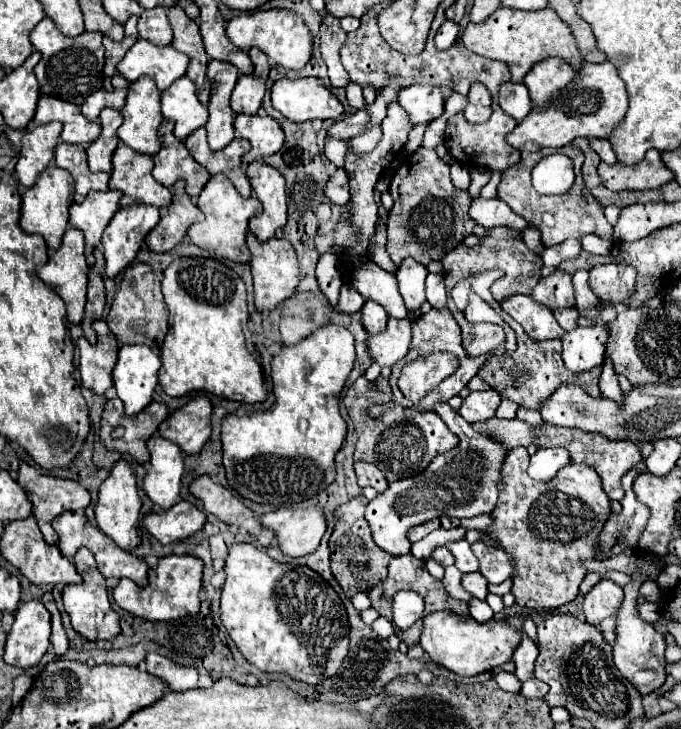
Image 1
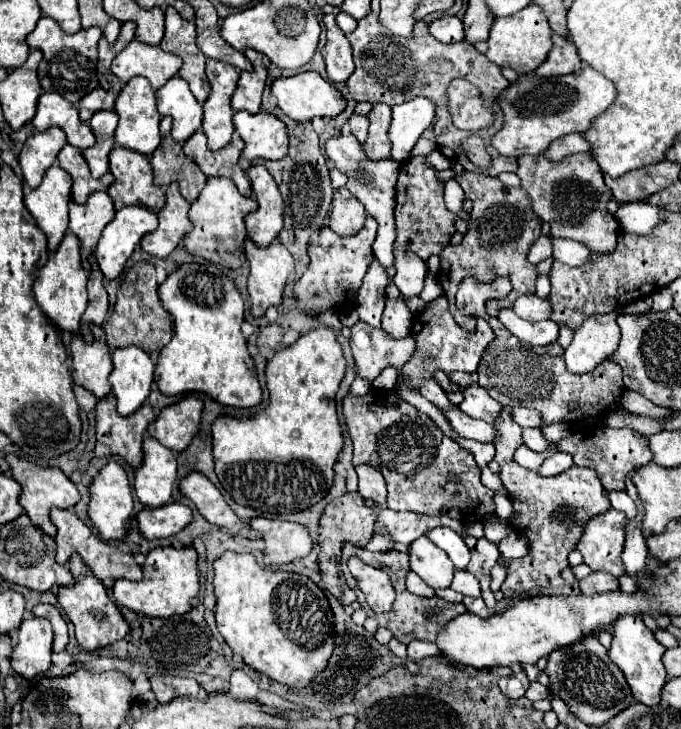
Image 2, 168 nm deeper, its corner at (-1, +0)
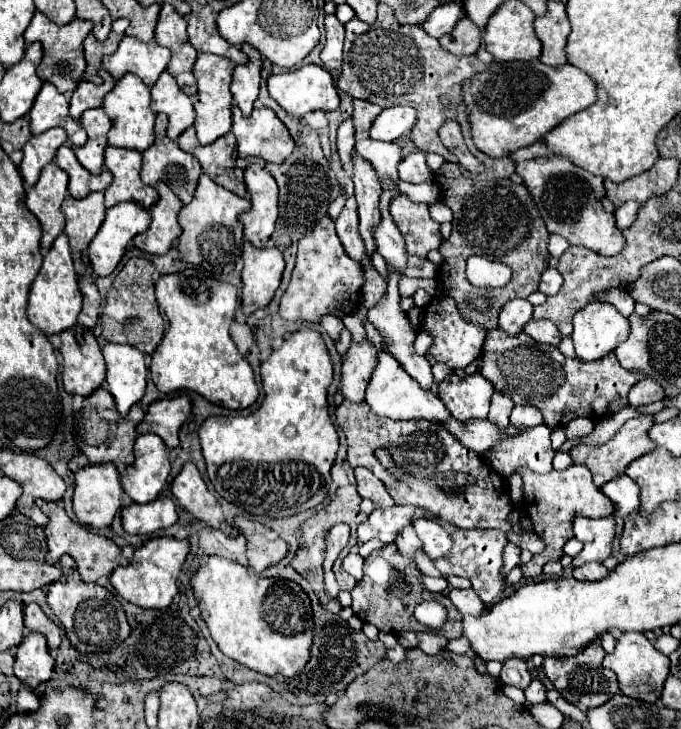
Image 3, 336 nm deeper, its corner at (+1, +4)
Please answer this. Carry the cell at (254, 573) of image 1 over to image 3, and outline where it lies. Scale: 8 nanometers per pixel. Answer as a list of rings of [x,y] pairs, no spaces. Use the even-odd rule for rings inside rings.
[[[210,556],[206,564],[202,564],[192,576],[192,584],[194,596],[198,598],[198,604],[202,608],[202,618],[208,624],[214,642],[226,656],[266,676],[282,674],[284,678],[294,678],[304,670],[314,646],[314,614],[308,594],[296,582],[258,578],[256,574],[250,574],[248,566],[242,566],[236,560]]]

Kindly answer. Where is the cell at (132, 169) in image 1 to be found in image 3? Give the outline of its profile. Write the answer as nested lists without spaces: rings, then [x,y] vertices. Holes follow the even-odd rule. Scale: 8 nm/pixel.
[[[108,146],[104,152],[104,162],[114,176],[112,184],[106,188],[106,208],[116,206],[120,202],[136,202],[144,208],[156,204],[156,188],[146,186],[140,180],[142,154],[138,150]]]

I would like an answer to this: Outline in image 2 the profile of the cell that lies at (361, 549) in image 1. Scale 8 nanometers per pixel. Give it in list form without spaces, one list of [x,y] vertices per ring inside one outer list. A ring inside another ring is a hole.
[[[348,492],[342,494],[340,498],[332,500],[326,510],[322,512],[322,518],[318,522],[318,566],[320,566],[320,576],[324,580],[324,588],[334,592],[336,596],[340,594],[340,576],[338,576],[338,564],[340,564],[340,552],[342,552],[342,542],[348,540],[350,544],[364,548],[370,540],[374,528],[374,514],[372,510],[364,504],[364,498],[360,496],[360,492]]]

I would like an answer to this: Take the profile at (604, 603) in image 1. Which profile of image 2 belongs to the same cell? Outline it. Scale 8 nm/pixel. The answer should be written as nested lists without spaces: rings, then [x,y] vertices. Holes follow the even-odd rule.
[[[598,570],[598,572],[592,572],[590,576],[586,576],[586,578],[580,580],[580,590],[586,596],[614,592],[614,590],[618,590],[618,580],[612,574]]]

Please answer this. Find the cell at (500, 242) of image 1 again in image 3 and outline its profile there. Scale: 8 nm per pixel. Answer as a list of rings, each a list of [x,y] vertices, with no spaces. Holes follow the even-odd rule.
[[[446,162],[434,174],[434,178],[442,190],[442,200],[450,206],[450,210],[454,214],[452,236],[448,240],[444,240],[442,246],[438,248],[444,258],[444,262],[438,268],[438,282],[442,284],[444,292],[456,300],[456,306],[462,308],[462,312],[464,312],[462,318],[466,322],[474,322],[474,324],[484,326],[486,330],[492,330],[498,326],[500,308],[508,300],[528,298],[532,292],[538,290],[540,272],[546,268],[546,256],[548,256],[546,246],[548,246],[550,234],[548,234],[544,220],[542,220],[542,216],[540,216],[528,188],[524,184],[514,184],[512,180],[488,180],[488,182],[472,180],[472,178],[462,176],[460,166],[452,164],[452,162]],[[516,208],[518,208],[518,212],[516,212]],[[472,254],[508,264],[512,268],[512,280],[506,286],[498,289],[485,290],[472,286],[462,272],[454,270],[454,268],[464,266],[466,258]],[[456,262],[460,262],[460,264],[456,266]],[[468,294],[490,298],[492,308],[484,314],[470,314],[470,308],[466,306]]]

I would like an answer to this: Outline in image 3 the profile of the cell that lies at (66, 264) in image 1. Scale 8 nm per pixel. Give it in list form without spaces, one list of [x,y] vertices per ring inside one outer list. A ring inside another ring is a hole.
[[[60,234],[54,240],[50,252],[44,256],[44,264],[42,264],[36,280],[32,282],[30,298],[28,298],[28,320],[38,330],[42,330],[46,336],[60,334],[76,324],[80,308],[82,308],[82,294],[78,288],[78,276],[74,270],[68,236]]]

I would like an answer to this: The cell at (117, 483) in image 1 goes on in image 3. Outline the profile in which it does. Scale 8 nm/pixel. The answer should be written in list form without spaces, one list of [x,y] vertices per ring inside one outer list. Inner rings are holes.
[[[112,462],[90,464],[76,472],[76,488],[74,488],[74,514],[76,518],[90,528],[108,528],[114,522],[116,512],[122,506],[122,484],[120,474]]]

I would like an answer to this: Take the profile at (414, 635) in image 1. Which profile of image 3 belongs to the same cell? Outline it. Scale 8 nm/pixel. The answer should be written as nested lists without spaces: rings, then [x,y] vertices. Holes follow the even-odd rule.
[[[388,544],[382,550],[376,550],[370,554],[370,558],[364,562],[364,578],[358,588],[352,592],[352,608],[356,616],[362,620],[374,624],[382,632],[406,632],[406,630],[420,630],[420,624],[414,618],[414,606],[422,600],[434,600],[436,594],[422,590],[420,584],[420,570],[414,564],[408,564],[404,556],[398,554],[394,544]]]

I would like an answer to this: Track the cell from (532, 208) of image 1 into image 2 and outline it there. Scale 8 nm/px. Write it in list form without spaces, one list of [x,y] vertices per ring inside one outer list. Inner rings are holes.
[[[588,152],[572,154],[562,162],[548,162],[544,156],[522,156],[518,158],[516,174],[522,180],[522,188],[532,198],[534,212],[550,224],[552,236],[588,244],[588,248],[598,254],[614,252],[618,222],[606,208],[612,200],[612,192],[604,184],[602,170]]]

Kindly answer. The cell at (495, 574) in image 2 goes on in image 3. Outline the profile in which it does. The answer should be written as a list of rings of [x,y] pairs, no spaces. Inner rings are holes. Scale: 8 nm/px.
[[[512,542],[506,544],[504,548],[504,564],[502,564],[502,574],[508,574],[512,568],[520,564],[520,548]]]

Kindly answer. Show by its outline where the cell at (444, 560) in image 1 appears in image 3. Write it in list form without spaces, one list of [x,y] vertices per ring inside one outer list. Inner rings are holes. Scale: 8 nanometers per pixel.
[[[406,526],[406,528],[398,534],[396,546],[398,546],[398,552],[400,552],[402,556],[410,558],[410,560],[414,560],[414,556],[422,550],[422,542],[420,542],[420,538],[416,536],[416,532],[414,532],[412,526]]]

